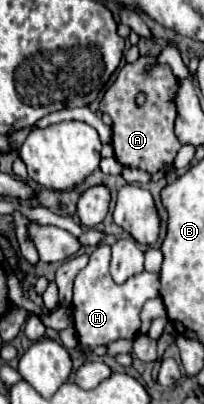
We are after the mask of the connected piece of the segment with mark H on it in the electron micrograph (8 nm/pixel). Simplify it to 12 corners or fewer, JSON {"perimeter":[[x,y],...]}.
{"perimeter":[[102,244],[74,280],[72,314],[88,348],[134,338],[160,278],[112,282]]}

